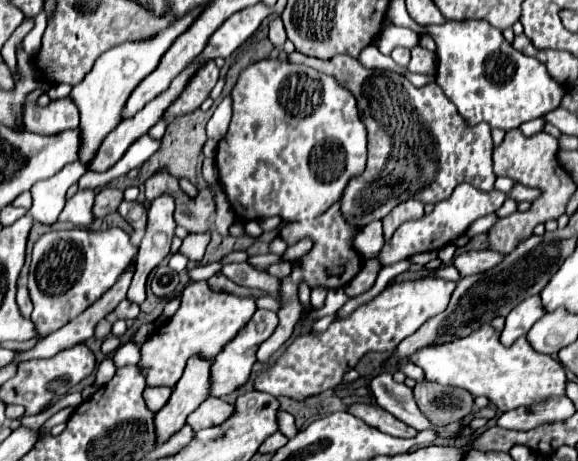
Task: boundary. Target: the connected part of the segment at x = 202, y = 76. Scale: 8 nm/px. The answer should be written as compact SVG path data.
M213 60L205 62L199 68L199 72L195 72L195 78L191 78L187 82L187 88L183 88L183 96L179 96L179 100L175 100L175 104L171 104L171 108L167 108L167 116L163 116L163 122L171 124L171 120L175 120L175 116L183 116L187 112L197 110L201 106L201 102L207 100L217 78L219 78L219 66Z

